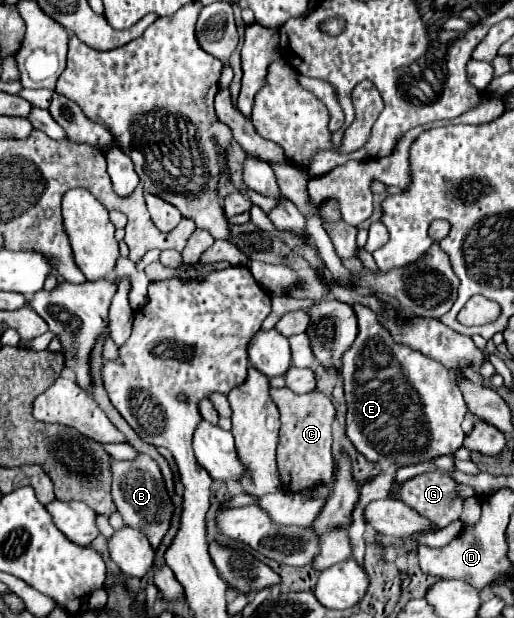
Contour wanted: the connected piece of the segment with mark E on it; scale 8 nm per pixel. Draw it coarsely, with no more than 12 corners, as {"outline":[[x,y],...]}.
{"outline":[[356,303],[346,435],[372,463],[452,457],[466,403]]}

